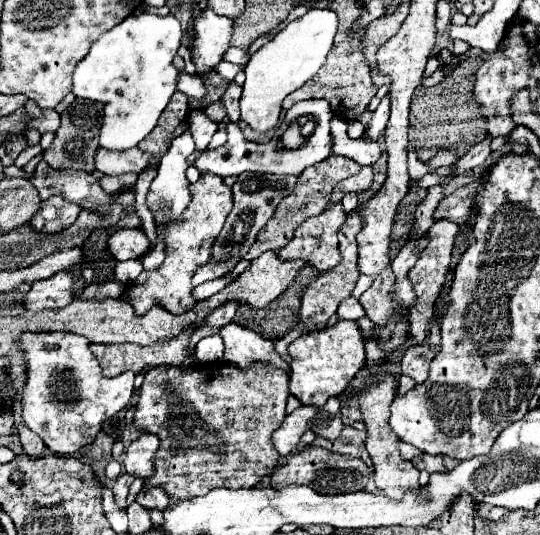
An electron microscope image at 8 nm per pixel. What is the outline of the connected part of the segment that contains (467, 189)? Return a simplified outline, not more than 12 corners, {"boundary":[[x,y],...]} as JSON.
{"boundary":[[478,183],[444,197],[434,219],[464,225],[472,213]]}

